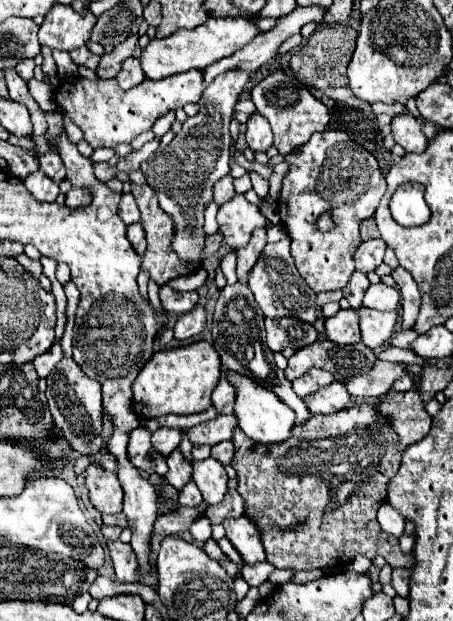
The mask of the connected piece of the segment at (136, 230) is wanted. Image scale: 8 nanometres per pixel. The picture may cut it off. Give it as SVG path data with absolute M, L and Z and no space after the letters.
M130 224L128 226L128 240L132 242L134 250L142 256L146 250L146 238L144 238L144 228L142 224Z

